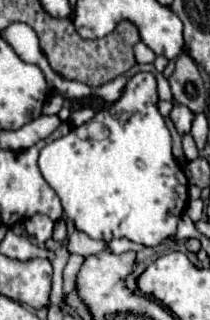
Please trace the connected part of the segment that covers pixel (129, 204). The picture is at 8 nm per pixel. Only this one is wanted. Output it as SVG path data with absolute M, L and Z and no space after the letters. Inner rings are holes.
M136 73L134 77L128 79L128 83L126 83L126 87L124 87L124 91L122 91L122 95L120 95L120 99L116 103L112 103L108 109L100 109L88 123L84 123L80 127L72 127L72 131L68 135L64 135L64 137L48 143L40 151L40 161L38 161L40 171L42 171L44 179L48 181L48 185L58 193L66 217L76 225L78 231L86 233L92 239L100 239L100 241L106 241L108 243L114 237L128 237L128 239L132 239L136 243L144 243L146 247L154 247L154 245L162 243L164 239L168 239L168 237L172 237L176 233L176 223L178 223L180 215L186 209L188 179L186 179L184 171L178 167L178 163L174 161L174 155L172 155L172 137L170 137L170 131L166 127L164 117L158 111L158 101L160 101L160 97L158 97L158 89L156 89L154 75L152 73Z

